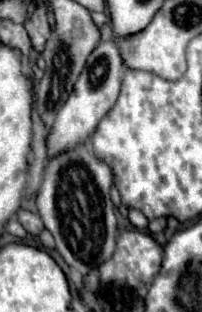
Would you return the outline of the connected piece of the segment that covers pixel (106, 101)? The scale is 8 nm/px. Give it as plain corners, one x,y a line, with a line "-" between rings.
114,40
100,42
92,50
92,54
86,60
86,68
82,70
80,78
74,84
74,90
72,90
70,98
66,100
66,104
58,112
58,118
56,118
54,126
50,128
48,142
46,142
50,156
52,154
60,154
62,150
68,150
70,146
74,146
74,142
82,142
82,140
86,140
94,132
94,128
98,126
100,118
118,100
124,68
126,66
124,66
124,60
120,56
120,48
118,48
118,44

